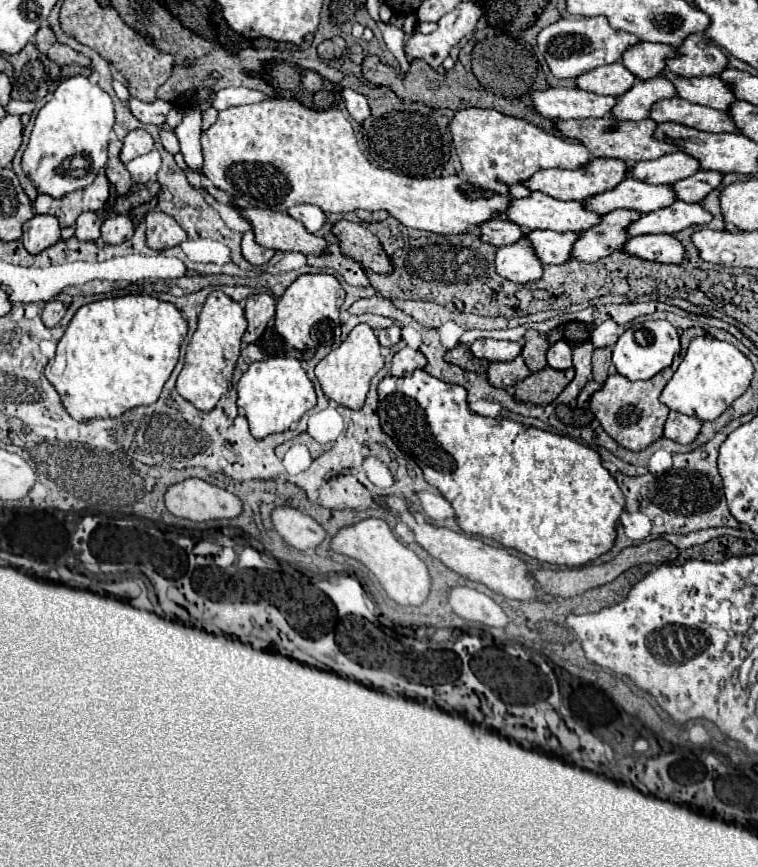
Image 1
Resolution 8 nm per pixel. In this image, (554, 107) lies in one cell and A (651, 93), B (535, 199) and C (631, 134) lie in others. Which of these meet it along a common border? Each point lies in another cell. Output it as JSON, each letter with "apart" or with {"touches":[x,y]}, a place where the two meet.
{"A":{"touches":[613,106]},"B":"apart","C":{"touches":[581,118]}}

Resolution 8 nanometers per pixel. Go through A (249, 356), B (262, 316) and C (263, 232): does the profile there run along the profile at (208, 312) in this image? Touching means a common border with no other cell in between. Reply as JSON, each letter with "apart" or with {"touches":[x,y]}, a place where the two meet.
{"A":{"touches":[238,357]},"B":{"touches":[246,324]},"C":"apart"}

